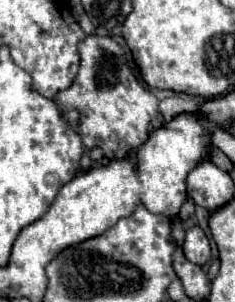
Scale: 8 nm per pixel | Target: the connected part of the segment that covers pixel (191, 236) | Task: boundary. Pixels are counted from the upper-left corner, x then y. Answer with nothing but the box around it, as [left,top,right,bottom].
[183,225,209,265]

